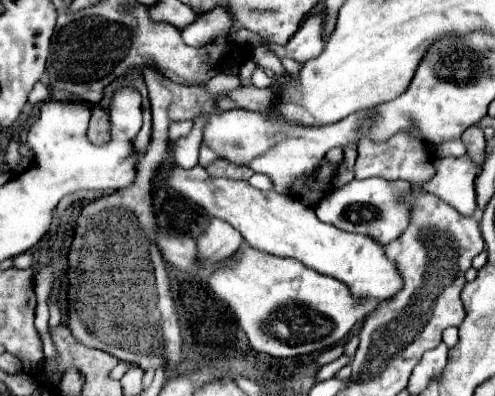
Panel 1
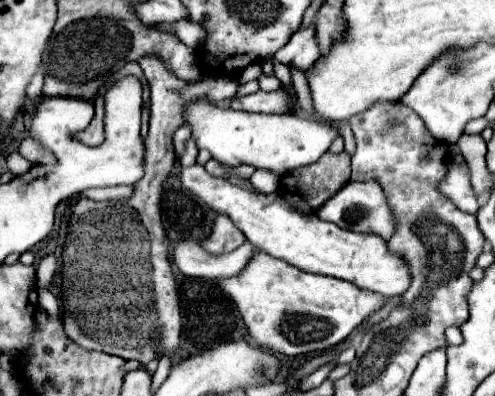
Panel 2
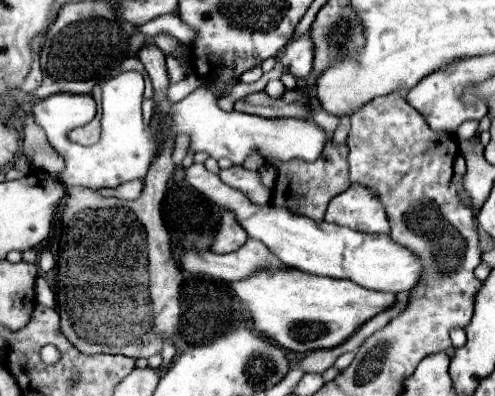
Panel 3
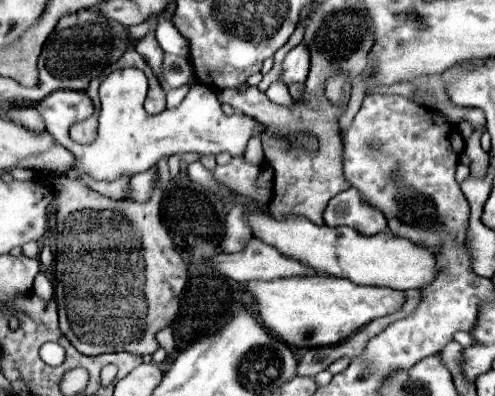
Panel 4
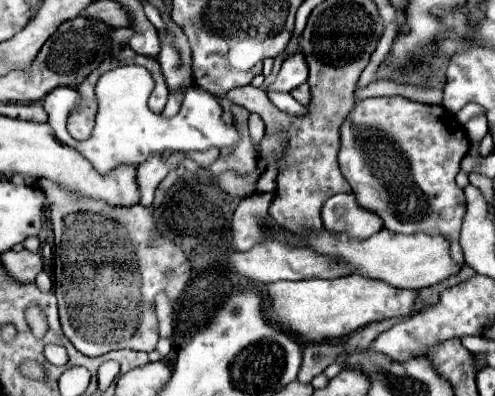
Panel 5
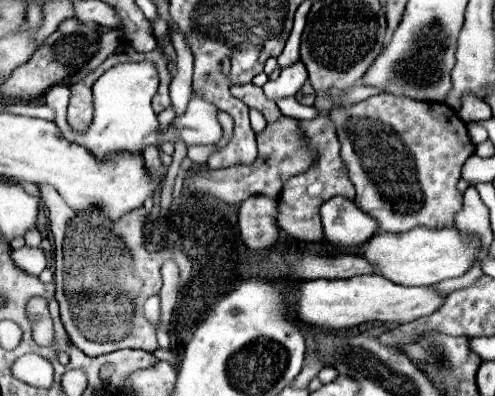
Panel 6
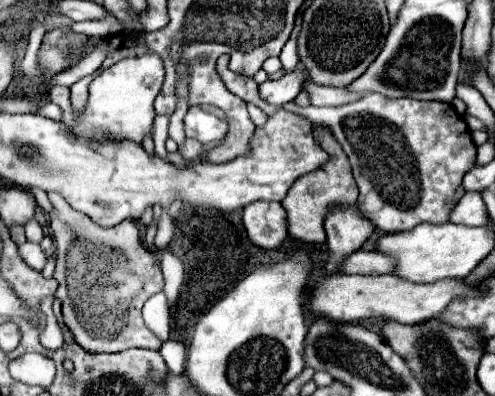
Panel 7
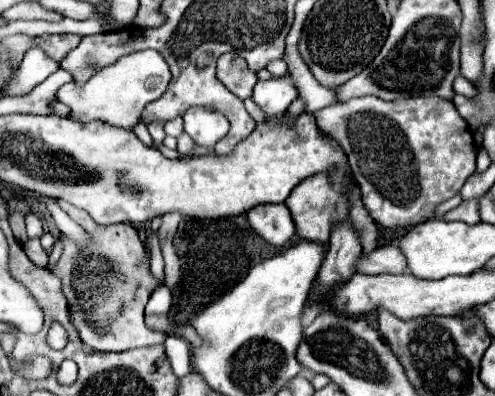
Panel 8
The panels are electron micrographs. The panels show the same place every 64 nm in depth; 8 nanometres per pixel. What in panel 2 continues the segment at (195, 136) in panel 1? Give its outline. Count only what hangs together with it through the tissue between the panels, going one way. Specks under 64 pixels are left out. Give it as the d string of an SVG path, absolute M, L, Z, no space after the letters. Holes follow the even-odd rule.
M192 136L190 140L186 140L186 144L184 144L184 154L178 158L178 162L186 168L186 166L196 164L196 156L198 156L198 148L196 148L196 140L194 140L194 136Z

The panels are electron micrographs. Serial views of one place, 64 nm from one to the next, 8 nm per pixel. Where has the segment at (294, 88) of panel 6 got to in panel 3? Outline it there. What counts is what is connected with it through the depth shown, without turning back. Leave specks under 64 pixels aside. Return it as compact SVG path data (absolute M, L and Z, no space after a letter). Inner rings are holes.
M308 34L296 36L292 42L288 42L284 52L278 56L278 60L282 62L284 68L288 68L288 72L294 78L306 78L310 74L312 62L314 62L312 38Z

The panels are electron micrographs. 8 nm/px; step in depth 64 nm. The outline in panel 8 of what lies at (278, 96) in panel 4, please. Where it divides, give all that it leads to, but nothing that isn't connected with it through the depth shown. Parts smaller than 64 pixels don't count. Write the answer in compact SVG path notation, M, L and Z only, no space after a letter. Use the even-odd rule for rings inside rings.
M378 96L352 98L348 102L338 102L320 112L312 112L316 124L322 132L330 134L346 152L352 176L362 192L362 204L372 216L372 220L388 230L410 228L420 222L436 218L434 212L438 204L450 200L460 192L466 178L476 170L476 144L466 120L456 112L452 100L442 100L438 96L418 96L400 100L380 100ZM352 116L352 148L350 148L350 124Z

